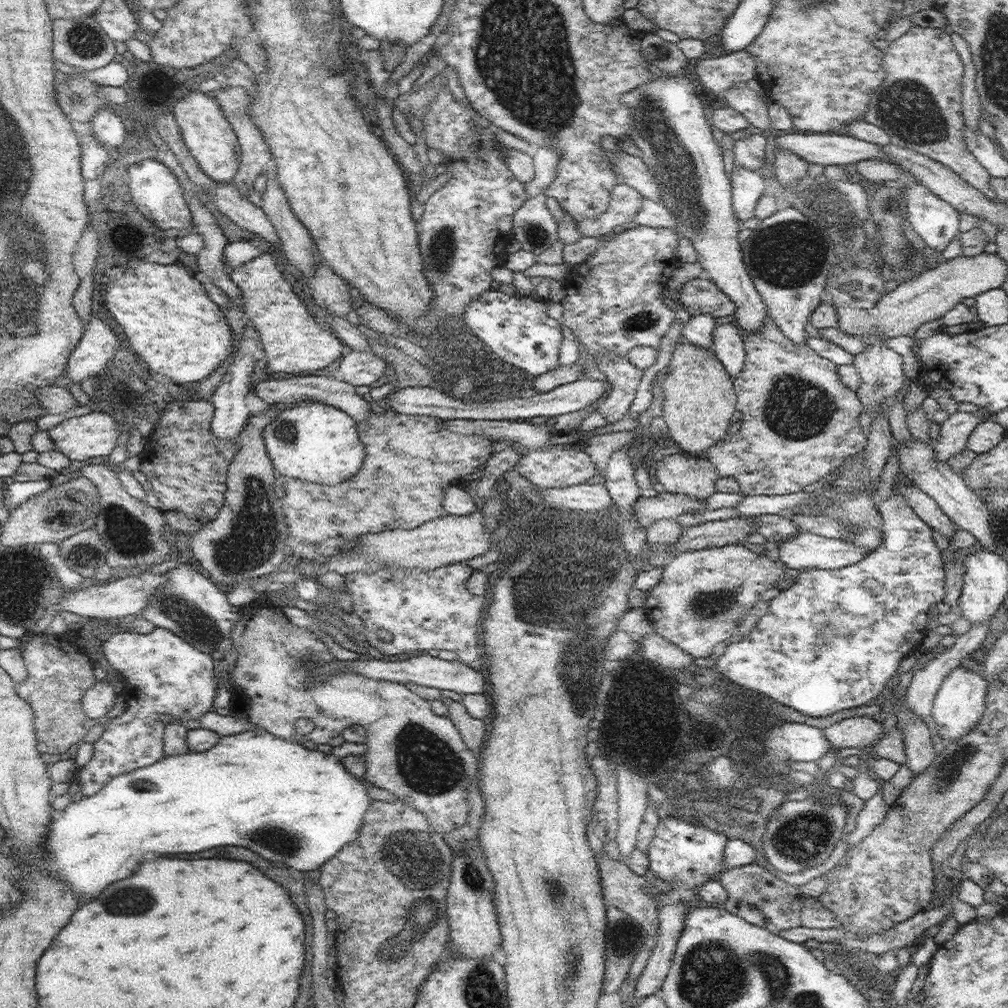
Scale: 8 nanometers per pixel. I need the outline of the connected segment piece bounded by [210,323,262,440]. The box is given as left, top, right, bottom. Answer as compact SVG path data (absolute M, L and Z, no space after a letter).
M247 323L244 327L246 329L242 339L240 339L240 347L236 352L236 357L233 358L226 370L223 381L216 388L210 399L212 406L215 408L211 422L212 434L218 440L238 440L242 428L246 426L251 416L244 400L246 400L246 394L253 386L252 374L257 361L254 358L254 353L261 347L262 342L260 342L259 333L253 328L254 326L251 323Z

